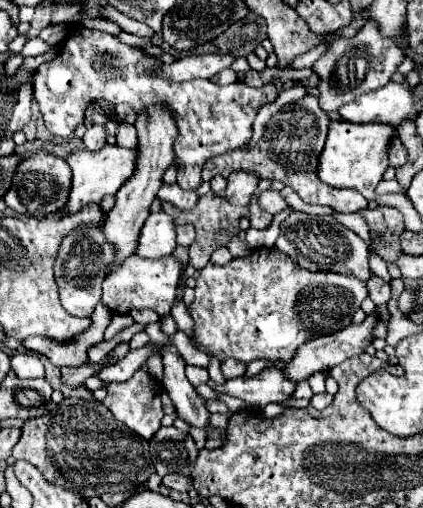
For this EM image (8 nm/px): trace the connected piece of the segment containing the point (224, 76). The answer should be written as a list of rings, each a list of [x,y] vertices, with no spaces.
[[[227,68],[227,69],[221,70],[219,73],[212,76],[209,80],[212,83],[217,84],[219,86],[225,86],[225,85],[236,82],[237,73],[235,73],[230,68]]]

